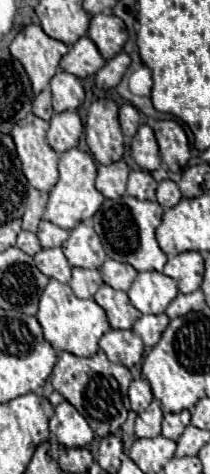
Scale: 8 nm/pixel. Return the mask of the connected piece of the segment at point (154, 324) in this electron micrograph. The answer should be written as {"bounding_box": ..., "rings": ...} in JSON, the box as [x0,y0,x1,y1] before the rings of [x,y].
{"bounding_box":[133,313,169,347],"rings":[[[161,313],[161,315],[143,315],[133,325],[133,331],[143,339],[143,343],[147,347],[155,347],[167,325],[169,325],[169,317],[165,313]]]}

